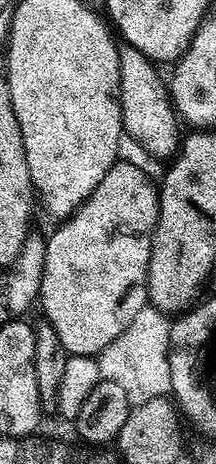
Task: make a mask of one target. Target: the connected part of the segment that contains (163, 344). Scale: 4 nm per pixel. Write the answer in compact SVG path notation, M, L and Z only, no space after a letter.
M147 305L135 316L125 331L98 355L102 378L124 387L131 406L167 396L171 389L171 320L162 310Z

